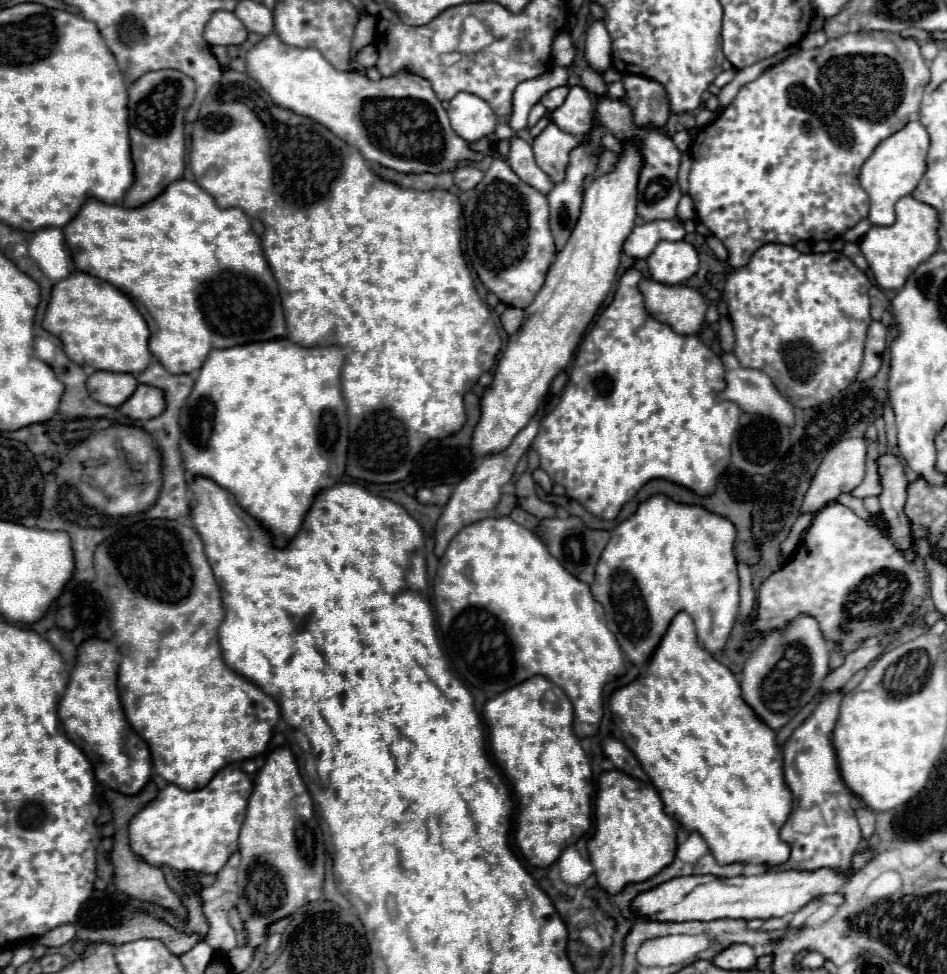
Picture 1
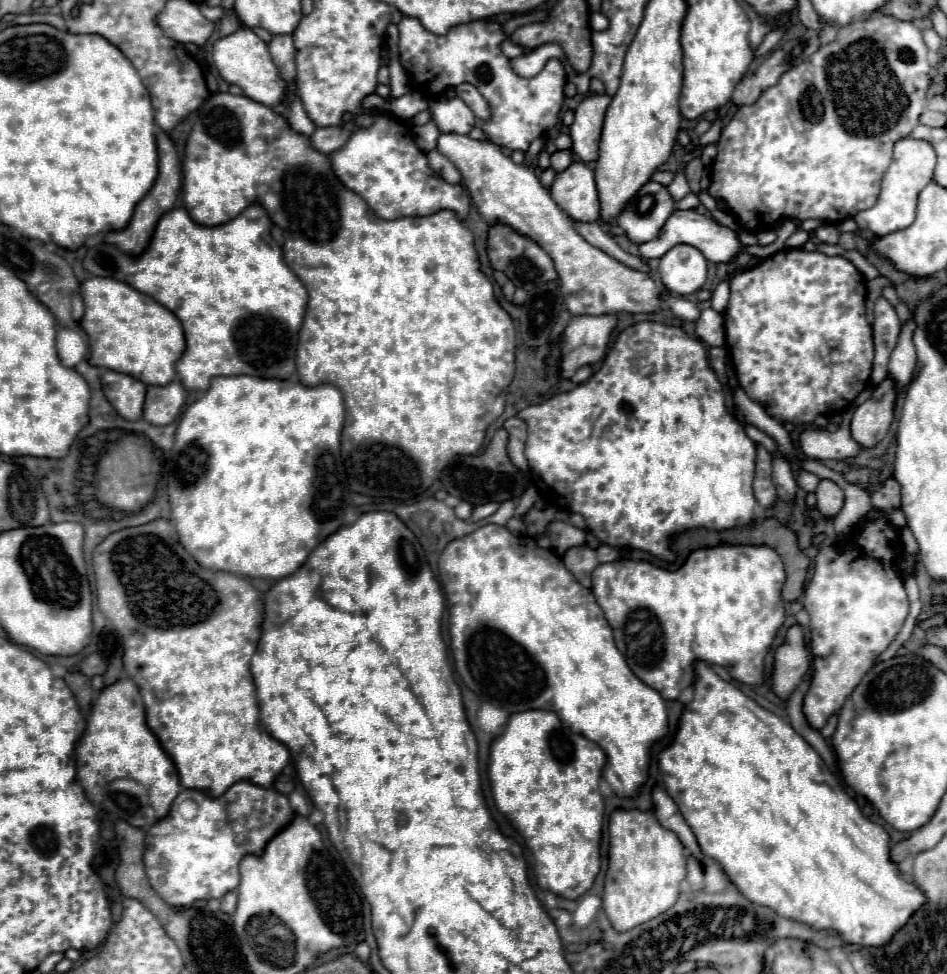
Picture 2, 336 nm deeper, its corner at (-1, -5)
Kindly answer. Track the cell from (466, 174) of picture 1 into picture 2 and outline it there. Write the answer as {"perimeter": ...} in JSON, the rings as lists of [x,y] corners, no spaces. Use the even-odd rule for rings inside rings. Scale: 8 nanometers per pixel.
{"perimeter":[[[432,150],[432,152],[428,152],[426,156],[428,156],[428,166],[430,166],[436,174],[444,176],[444,180],[448,180],[450,184],[460,184],[462,176],[460,176],[460,172],[456,170],[456,166],[454,166],[446,156],[442,156],[438,150]]]}

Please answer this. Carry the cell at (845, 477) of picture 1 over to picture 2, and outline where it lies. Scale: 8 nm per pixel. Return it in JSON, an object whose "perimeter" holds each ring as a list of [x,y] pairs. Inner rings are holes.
{"perimeter":[[[884,378],[872,388],[872,396],[860,404],[852,418],[852,438],[862,448],[874,448],[890,430],[896,408],[896,382]]]}

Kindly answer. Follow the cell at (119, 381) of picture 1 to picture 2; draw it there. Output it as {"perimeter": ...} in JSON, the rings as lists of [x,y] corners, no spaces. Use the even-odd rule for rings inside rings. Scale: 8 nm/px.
{"perimeter":[[[106,370],[102,376],[104,394],[108,402],[116,408],[116,412],[126,420],[140,420],[144,410],[144,392],[146,384],[140,380],[120,374],[114,370]]]}

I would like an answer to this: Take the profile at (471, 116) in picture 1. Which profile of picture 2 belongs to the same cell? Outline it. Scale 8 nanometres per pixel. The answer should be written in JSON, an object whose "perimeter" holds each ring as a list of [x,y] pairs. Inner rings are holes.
{"perimeter":[[[434,98],[430,100],[430,114],[440,132],[468,134],[476,126],[476,116],[460,98]]]}

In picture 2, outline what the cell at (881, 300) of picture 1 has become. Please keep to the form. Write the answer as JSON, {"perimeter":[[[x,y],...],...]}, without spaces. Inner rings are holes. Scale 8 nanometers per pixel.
{"perimeter":[[[880,296],[874,306],[874,346],[876,346],[876,358],[874,358],[874,370],[872,370],[872,384],[878,384],[884,380],[884,374],[888,372],[888,360],[896,346],[900,334],[900,320],[894,310],[894,306]]]}

